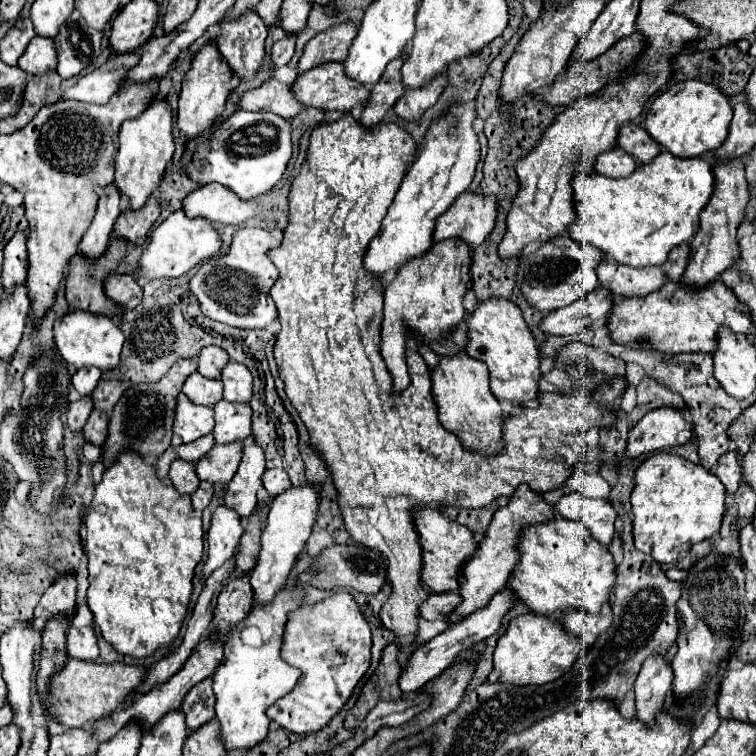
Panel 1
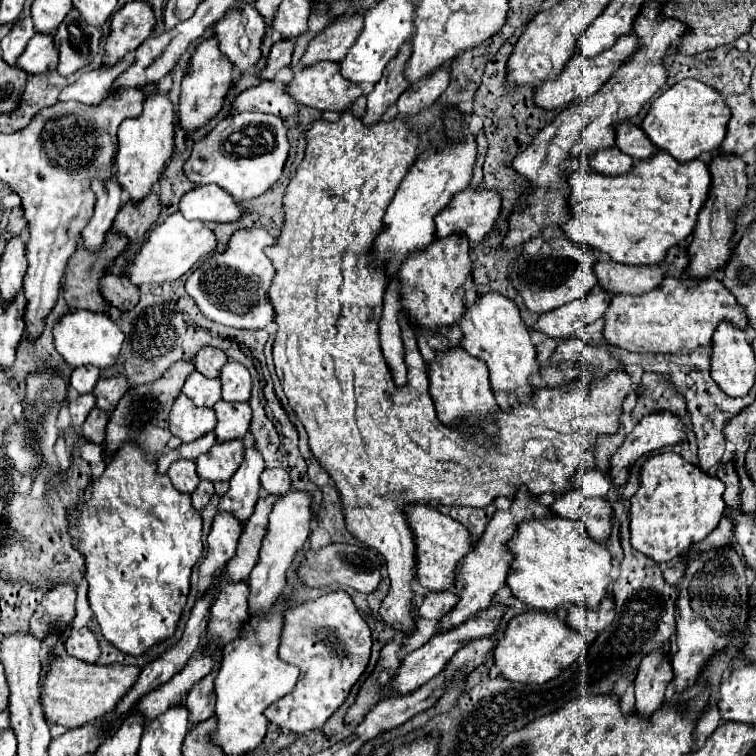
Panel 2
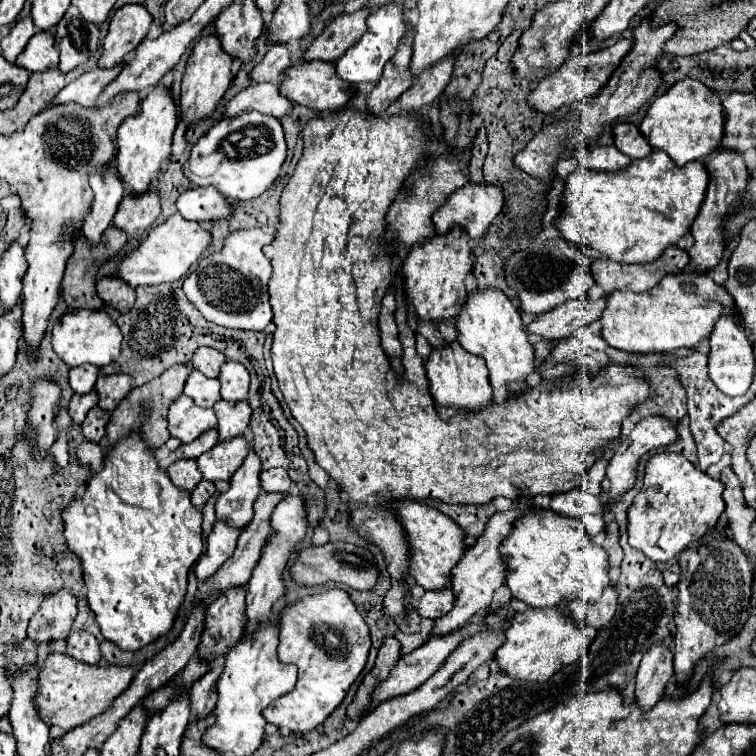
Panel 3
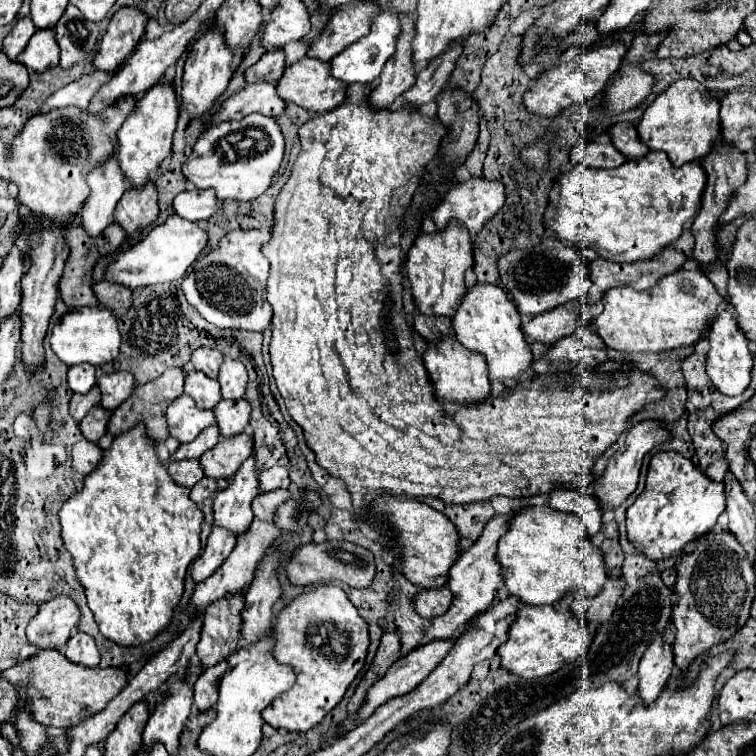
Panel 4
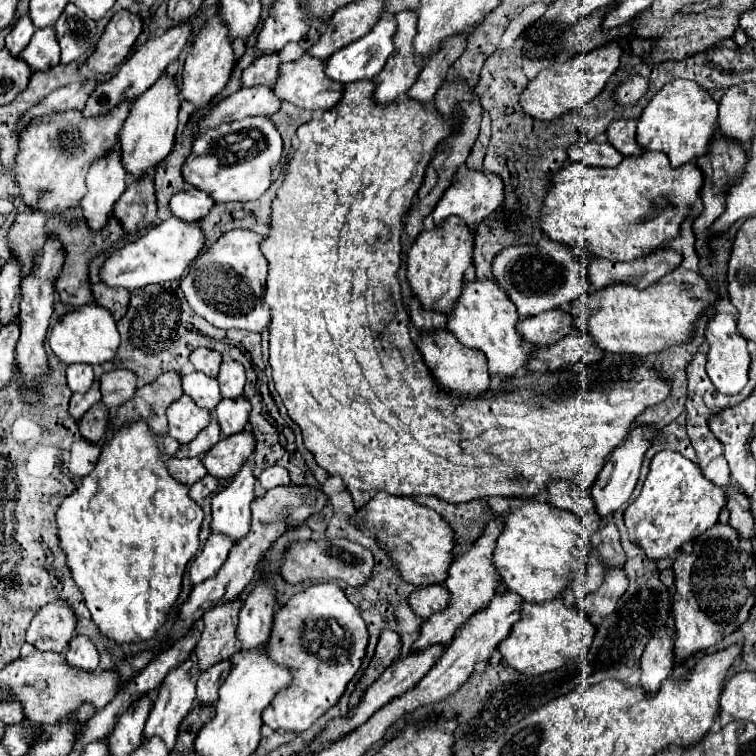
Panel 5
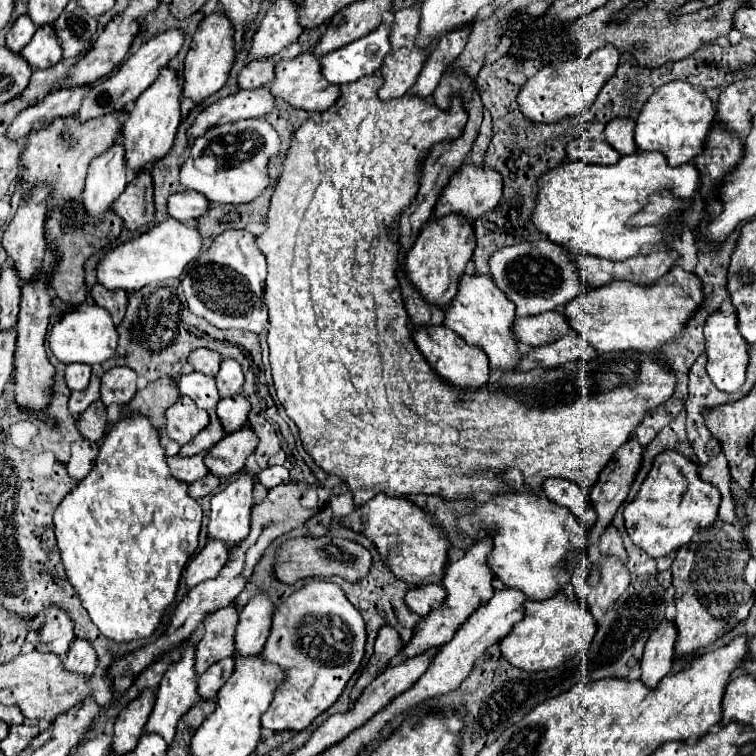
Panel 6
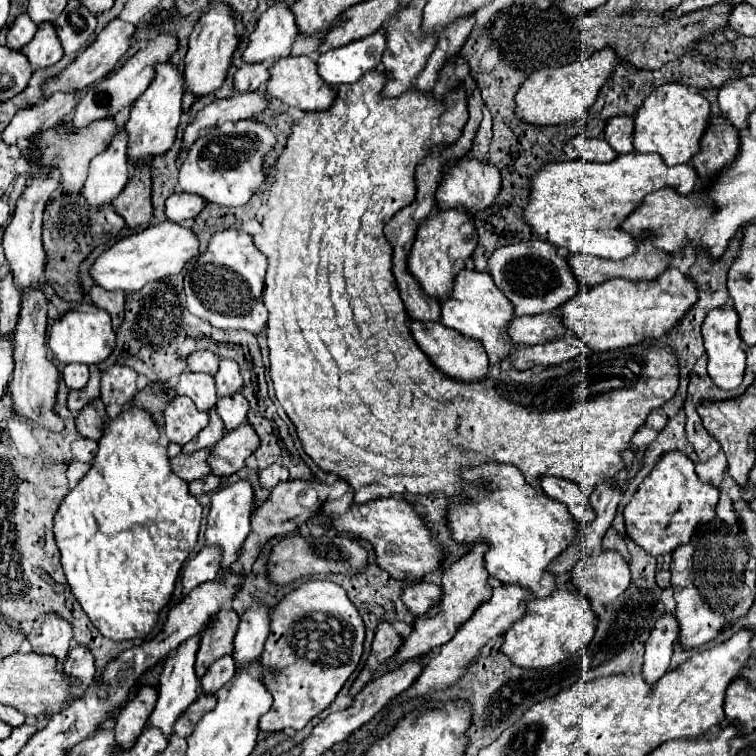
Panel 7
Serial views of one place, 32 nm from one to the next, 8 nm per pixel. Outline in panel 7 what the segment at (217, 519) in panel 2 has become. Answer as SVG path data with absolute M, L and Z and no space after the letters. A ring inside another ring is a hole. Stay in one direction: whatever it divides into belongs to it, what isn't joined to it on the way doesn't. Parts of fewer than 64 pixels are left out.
M216 544L204 546L194 558L190 558L182 568L184 594L188 594L202 582L214 580L220 572L220 562L222 562L222 548L218 548Z

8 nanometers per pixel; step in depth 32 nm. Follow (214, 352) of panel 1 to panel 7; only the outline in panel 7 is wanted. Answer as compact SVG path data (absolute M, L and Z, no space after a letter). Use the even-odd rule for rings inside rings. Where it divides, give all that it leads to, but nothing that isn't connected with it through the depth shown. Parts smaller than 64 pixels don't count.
M196 350L188 356L188 366L192 372L204 372L204 374L210 374L214 376L218 372L218 364L220 364L220 358L210 352L210 350Z

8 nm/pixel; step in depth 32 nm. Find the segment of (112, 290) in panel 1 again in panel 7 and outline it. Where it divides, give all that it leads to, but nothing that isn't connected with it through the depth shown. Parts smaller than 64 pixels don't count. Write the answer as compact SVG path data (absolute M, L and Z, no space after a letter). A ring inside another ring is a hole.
M92 286L92 290L90 290L88 296L92 298L92 302L94 302L98 308L104 308L106 312L110 312L114 328L118 328L120 322L122 322L124 304L126 304L124 292L122 292L122 290L110 292L110 290L104 290L104 288L100 288L100 286Z

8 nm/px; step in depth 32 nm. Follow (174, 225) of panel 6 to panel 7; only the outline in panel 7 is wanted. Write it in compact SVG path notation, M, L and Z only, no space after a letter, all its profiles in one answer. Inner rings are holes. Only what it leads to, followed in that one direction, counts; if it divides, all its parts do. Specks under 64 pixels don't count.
M166 220L162 224L146 228L144 232L132 234L116 242L112 248L108 248L104 254L96 258L90 274L94 276L94 282L106 290L138 292L148 282L158 282L162 278L180 274L184 264L198 254L198 246L200 242L194 230Z

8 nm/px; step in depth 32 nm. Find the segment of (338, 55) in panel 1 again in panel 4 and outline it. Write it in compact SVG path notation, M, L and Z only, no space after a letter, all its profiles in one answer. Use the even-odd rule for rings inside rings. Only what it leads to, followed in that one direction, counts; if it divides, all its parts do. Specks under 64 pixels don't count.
M364 2L350 10L338 10L326 24L318 40L312 42L306 56L326 62L336 58L340 52L344 52L350 44L354 44L370 30L370 18L376 16L376 12L378 8L370 2Z

